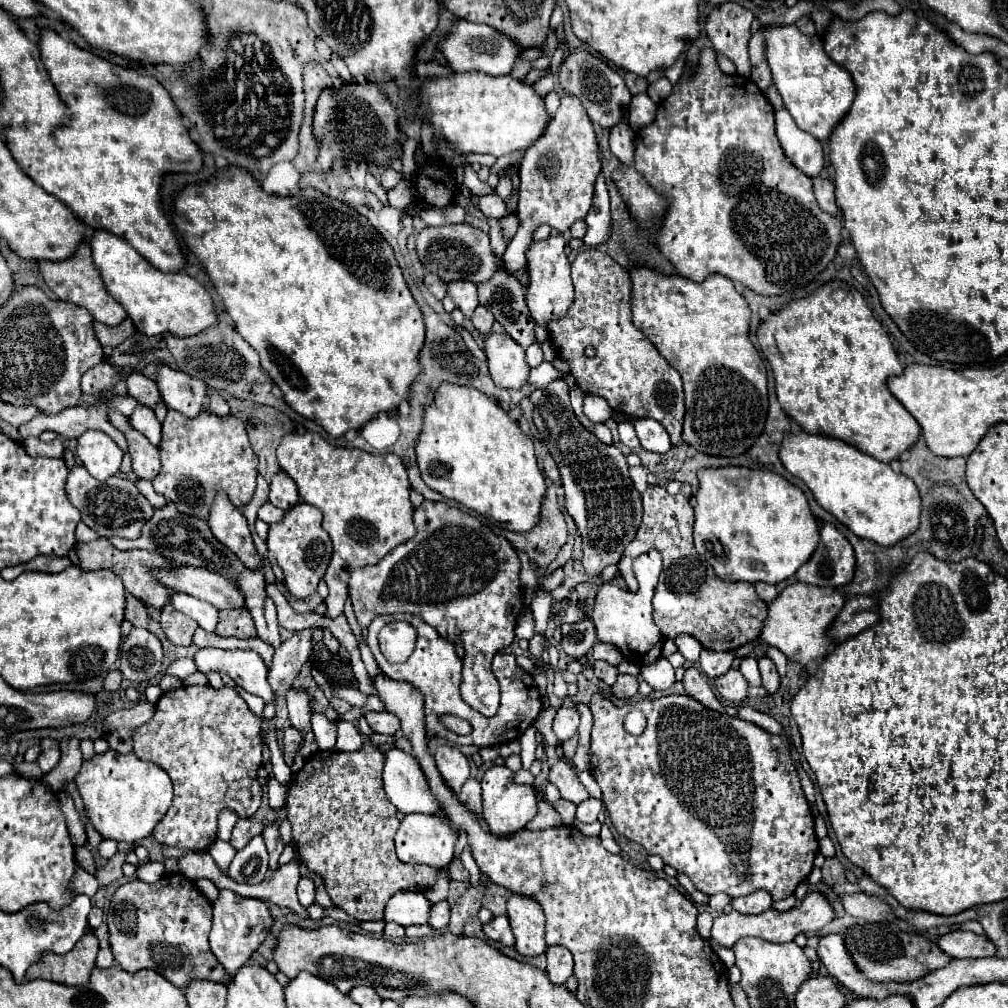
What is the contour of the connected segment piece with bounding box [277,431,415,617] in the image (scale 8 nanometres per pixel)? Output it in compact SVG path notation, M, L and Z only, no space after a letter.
M311 431L287 433L281 439L281 445L277 447L277 461L281 469L297 483L301 499L323 511L323 527L333 539L333 559L325 573L325 581L329 587L329 597L325 599L325 605L327 605L327 617L337 617L343 613L343 605L349 595L347 583L349 583L351 571L365 565L377 565L397 545L409 541L415 535L413 505L409 501L411 485L409 485L407 471L401 459L393 453L371 455L361 449L347 449L347 447L331 445L323 437L321 437L321 445L317 447L315 439L317 437Z

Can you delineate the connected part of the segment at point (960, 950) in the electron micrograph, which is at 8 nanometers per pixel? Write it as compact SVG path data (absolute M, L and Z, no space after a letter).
M955 931L941 935L937 945L953 959L977 959L997 955L997 947L985 935L975 935L971 931Z

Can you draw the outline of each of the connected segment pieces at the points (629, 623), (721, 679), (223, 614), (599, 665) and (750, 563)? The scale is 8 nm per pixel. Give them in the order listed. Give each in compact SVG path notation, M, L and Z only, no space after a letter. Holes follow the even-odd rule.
M649 551L647 555L649 555L649 561L655 561L655 565L649 565L651 567L649 579L647 579L647 583L643 583L643 589L639 589L637 593L631 593L629 589L617 585L617 583L605 583L597 591L593 613L591 613L599 641L613 643L627 661L631 661L639 667L645 667L647 663L653 663L659 659L661 641L663 641L661 631L653 621L653 605L651 605L655 585L657 585L659 573L661 573L661 555L657 551ZM611 627L613 627L613 631L611 631Z
M729 669L727 673L723 673L715 679L715 691L723 699L733 701L733 703L743 701L747 697L747 689L749 689L749 685L737 669Z
M233 609L233 611L219 611L219 623L215 629L221 637L237 637L237 639L249 639L255 637L255 625L249 615L249 611Z
M595 661L593 663L593 671L607 685L613 685L615 679L617 679L617 667L613 667L613 665L605 663L605 661Z
M705 467L699 469L699 489L695 493L695 549L703 555L715 573L723 581L765 581L779 583L795 575L797 567L801 567L811 551L819 543L819 525L811 515L805 493L791 485L787 479L773 471L747 469L747 467Z

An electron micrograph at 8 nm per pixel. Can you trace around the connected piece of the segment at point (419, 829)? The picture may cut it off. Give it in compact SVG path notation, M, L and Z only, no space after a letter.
M409 813L395 833L395 851L403 863L425 863L429 867L447 867L457 845L457 831L443 819L425 813Z

